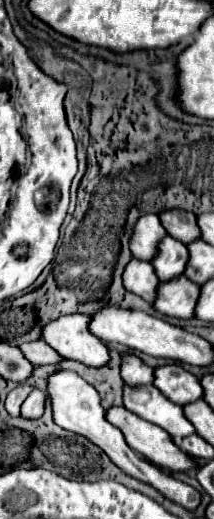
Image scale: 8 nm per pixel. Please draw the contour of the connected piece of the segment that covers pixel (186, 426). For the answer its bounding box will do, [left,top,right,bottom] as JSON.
[123,385,195,441]

